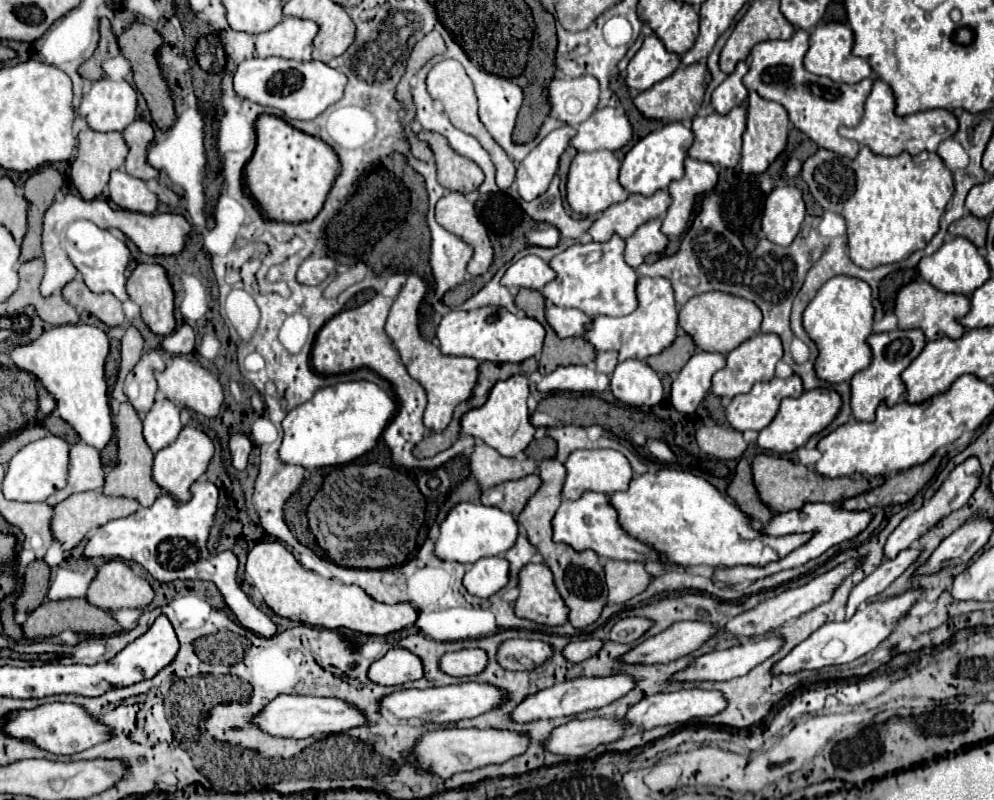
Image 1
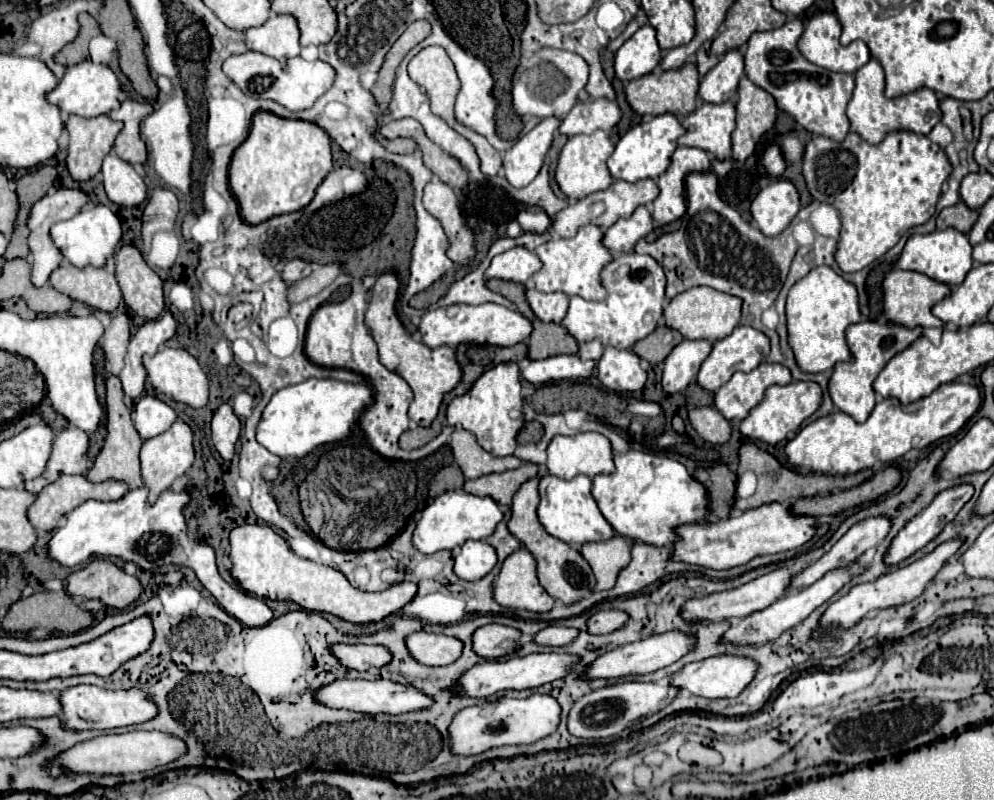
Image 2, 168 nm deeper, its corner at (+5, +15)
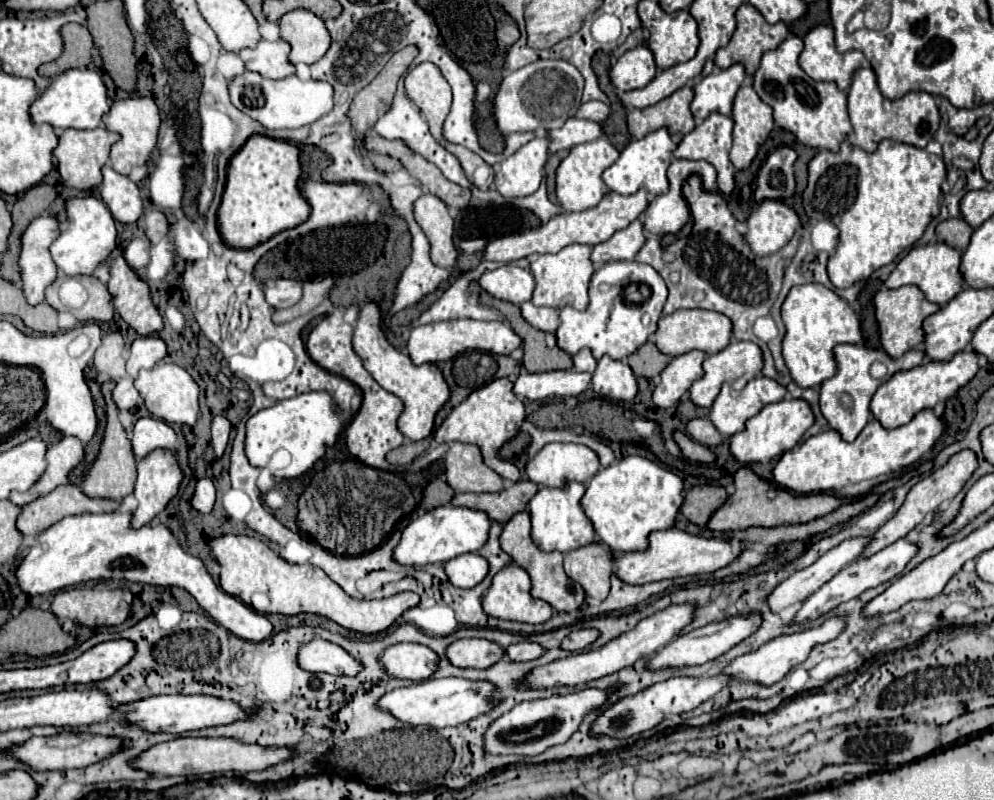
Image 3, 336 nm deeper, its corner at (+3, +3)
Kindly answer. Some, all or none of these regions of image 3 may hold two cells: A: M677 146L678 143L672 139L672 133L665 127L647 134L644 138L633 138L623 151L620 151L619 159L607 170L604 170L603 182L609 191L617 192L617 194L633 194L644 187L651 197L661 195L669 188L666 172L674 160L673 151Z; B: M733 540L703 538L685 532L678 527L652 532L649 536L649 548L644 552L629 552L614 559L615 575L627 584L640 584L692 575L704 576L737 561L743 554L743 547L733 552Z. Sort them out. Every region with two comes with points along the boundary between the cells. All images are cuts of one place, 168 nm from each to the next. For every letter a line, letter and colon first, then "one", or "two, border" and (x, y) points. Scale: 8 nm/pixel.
A: one
B: one

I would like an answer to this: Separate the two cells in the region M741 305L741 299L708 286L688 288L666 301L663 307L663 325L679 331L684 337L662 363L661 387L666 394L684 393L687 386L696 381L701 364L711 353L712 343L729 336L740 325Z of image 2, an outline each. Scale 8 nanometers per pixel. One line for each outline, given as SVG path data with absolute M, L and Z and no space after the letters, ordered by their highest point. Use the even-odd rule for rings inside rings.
M696 286L666 301L662 321L667 328L679 331L684 339L703 339L714 343L729 336L734 328L740 325L741 305L741 299L731 294L719 292L708 286Z
M683 339L662 363L661 387L666 394L684 393L691 382L696 381L701 364L711 353L708 340Z

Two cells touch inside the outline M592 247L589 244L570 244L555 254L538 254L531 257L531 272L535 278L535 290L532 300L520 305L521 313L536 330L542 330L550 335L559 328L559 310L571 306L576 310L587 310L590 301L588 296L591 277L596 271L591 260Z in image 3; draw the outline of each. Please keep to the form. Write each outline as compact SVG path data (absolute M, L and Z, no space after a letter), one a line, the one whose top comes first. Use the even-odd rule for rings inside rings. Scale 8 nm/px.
M570 244L555 254L538 254L531 257L531 272L535 278L535 290L531 302L539 307L551 307L558 311L565 306L576 310L587 310L591 277L596 271L591 260L592 247L589 244Z
M528 301L521 303L520 309L525 321L536 330L553 335L559 328L559 312L555 308L539 307Z

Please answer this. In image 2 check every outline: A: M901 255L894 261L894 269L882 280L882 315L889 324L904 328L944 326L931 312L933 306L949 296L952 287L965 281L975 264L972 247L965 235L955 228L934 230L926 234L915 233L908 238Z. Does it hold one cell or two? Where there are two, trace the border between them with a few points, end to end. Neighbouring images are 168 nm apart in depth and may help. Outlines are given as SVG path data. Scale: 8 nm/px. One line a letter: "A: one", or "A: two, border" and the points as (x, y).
A: two, border (895, 268), (910, 269), (924, 273), (932, 279), (946, 283), (951, 287)

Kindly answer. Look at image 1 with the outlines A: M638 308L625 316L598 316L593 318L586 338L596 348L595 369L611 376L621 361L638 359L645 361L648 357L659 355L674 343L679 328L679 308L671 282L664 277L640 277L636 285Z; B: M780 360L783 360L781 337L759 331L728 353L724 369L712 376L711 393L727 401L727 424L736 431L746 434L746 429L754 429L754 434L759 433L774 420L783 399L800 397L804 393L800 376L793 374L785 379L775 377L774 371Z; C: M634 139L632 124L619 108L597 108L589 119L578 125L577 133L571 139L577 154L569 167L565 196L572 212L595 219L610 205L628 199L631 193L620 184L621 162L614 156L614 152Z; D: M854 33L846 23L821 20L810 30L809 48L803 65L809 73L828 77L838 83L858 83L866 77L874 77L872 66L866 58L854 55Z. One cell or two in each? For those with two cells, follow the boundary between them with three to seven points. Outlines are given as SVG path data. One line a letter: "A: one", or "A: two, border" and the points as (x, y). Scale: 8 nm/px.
A: two, border (597, 352), (613, 349), (619, 361)
B: two, border (774, 377), (756, 382), (747, 392), (736, 394), (727, 401)
C: two, border (577, 152), (598, 149), (607, 149), (613, 152)
D: one

